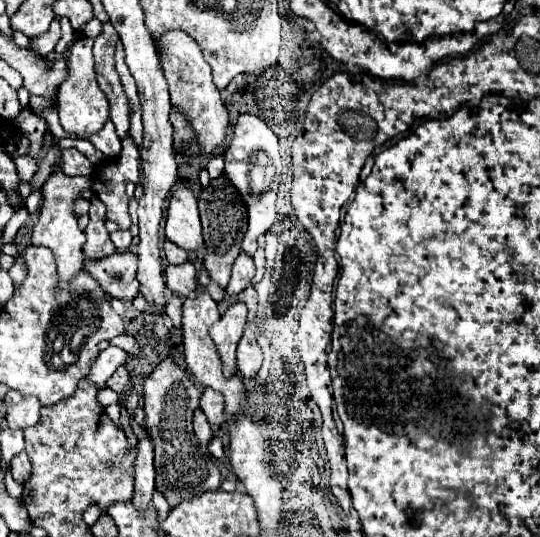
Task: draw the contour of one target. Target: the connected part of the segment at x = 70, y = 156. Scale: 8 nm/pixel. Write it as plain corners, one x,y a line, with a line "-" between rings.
62,149
62,167
60,169
66,175
92,175
94,165
88,163
88,159
84,159
84,155
80,155
80,151

